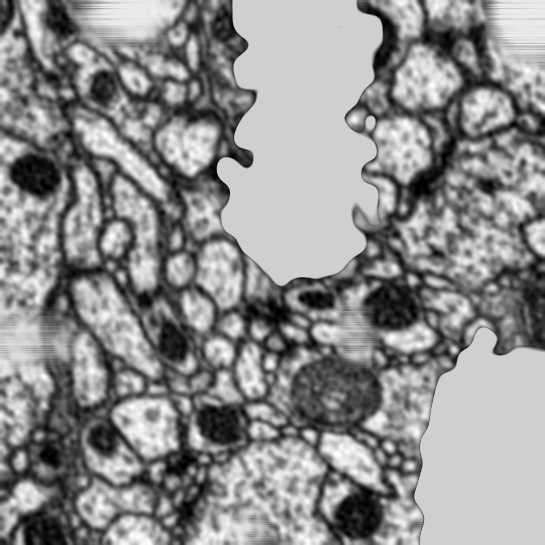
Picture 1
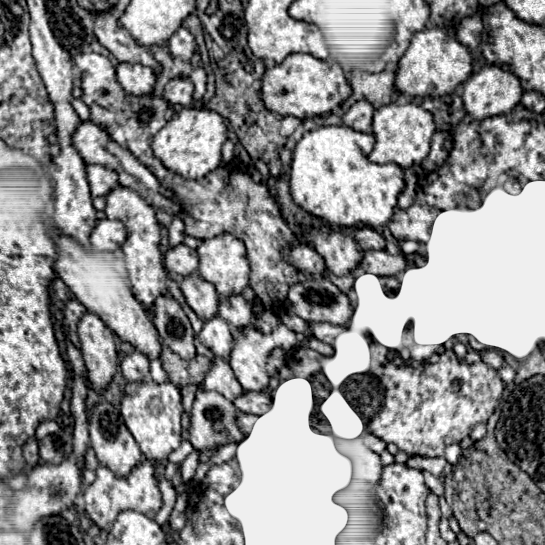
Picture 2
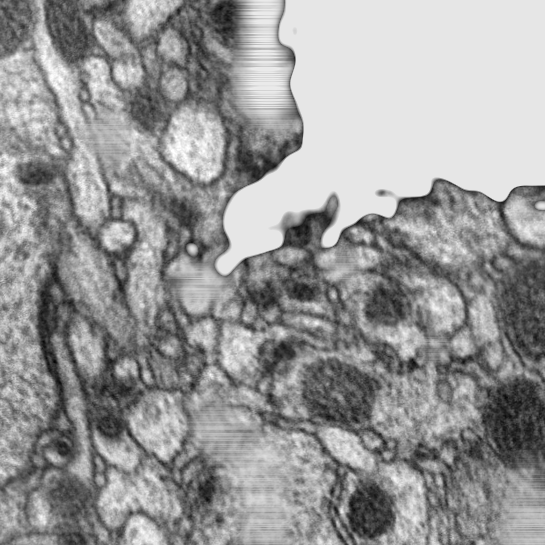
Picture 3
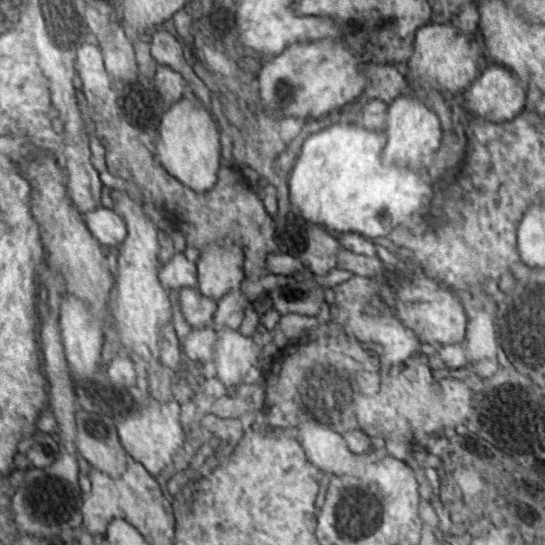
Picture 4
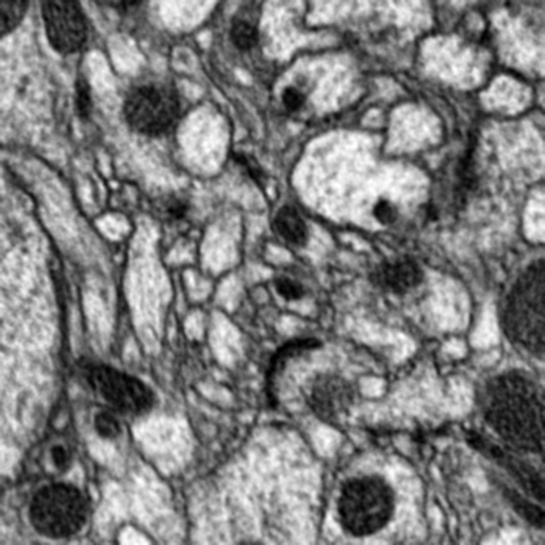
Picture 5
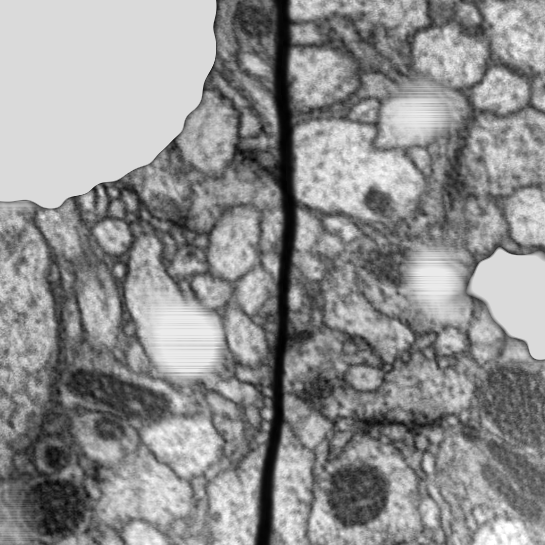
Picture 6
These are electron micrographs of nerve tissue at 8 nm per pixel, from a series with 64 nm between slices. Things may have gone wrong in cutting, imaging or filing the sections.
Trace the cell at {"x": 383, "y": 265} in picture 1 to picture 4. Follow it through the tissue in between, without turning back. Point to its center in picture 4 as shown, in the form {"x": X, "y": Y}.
{"x": 361, "y": 265}

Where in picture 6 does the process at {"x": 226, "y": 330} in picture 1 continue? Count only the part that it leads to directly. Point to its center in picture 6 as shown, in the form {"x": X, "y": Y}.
{"x": 255, "y": 289}

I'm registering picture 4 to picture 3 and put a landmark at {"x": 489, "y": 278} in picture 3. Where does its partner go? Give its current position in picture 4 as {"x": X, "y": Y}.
{"x": 493, "y": 299}

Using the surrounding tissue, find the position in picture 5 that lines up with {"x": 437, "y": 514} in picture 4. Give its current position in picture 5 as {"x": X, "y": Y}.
{"x": 445, "y": 514}

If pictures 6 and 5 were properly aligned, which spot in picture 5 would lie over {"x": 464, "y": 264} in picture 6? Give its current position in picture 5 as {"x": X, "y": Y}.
{"x": 470, "y": 267}

